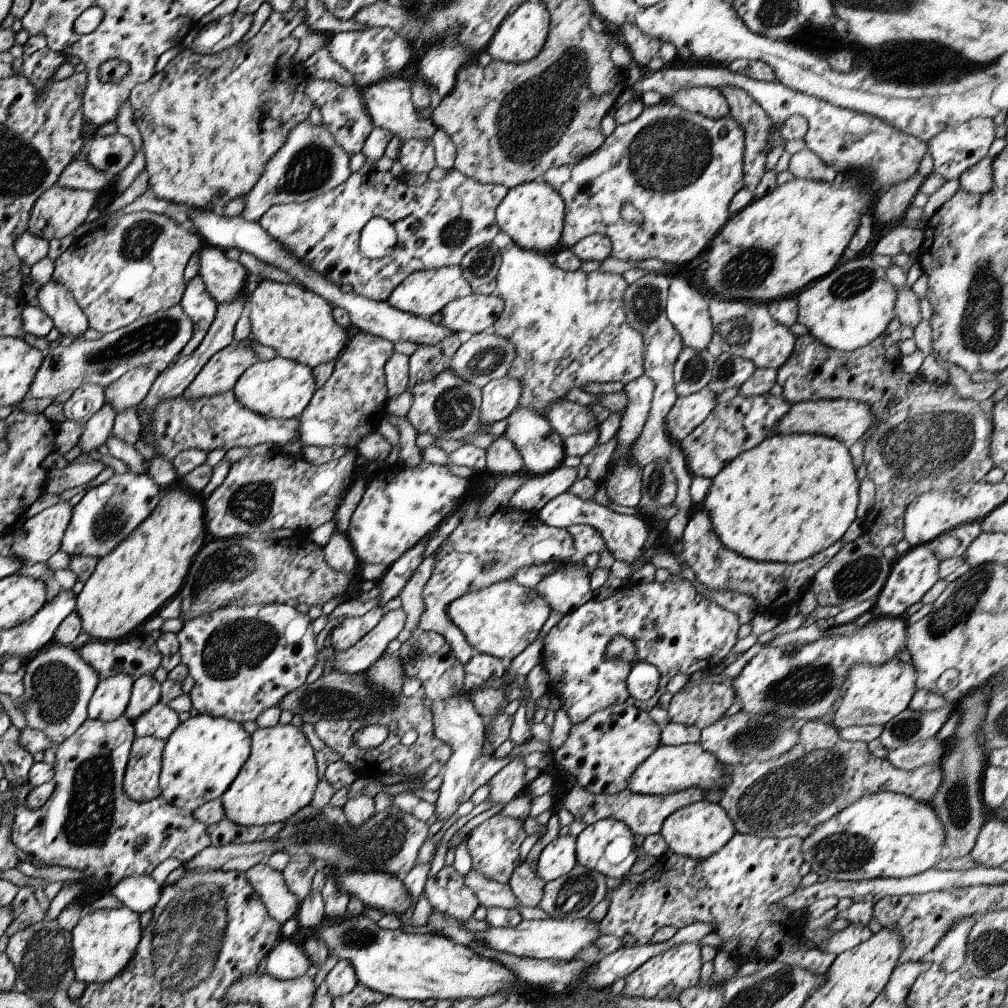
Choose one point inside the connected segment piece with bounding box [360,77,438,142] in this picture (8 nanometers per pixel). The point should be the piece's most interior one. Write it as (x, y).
(388, 102)

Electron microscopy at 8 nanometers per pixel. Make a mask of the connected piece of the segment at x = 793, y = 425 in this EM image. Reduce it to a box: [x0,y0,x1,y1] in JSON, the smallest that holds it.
[776,400,874,446]

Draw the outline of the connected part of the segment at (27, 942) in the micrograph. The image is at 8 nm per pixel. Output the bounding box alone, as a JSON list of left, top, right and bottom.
[6,920,72,997]

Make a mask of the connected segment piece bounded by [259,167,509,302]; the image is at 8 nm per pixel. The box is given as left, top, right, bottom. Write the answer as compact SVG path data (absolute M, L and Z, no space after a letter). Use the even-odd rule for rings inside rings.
M372 167L366 174L357 171L352 173L340 186L306 202L274 205L262 215L259 223L268 236L292 252L296 260L312 266L332 284L352 286L352 291L358 296L387 302L392 292L413 272L460 265L464 255L474 246L491 243L500 232L495 218L496 209L508 191L509 188L505 186L484 184L468 178L454 168L437 182L430 180L421 186L412 186L406 177L398 178L392 176L390 171L379 172ZM374 217L385 218L397 232L395 251L380 259L366 258L358 244L362 228Z

